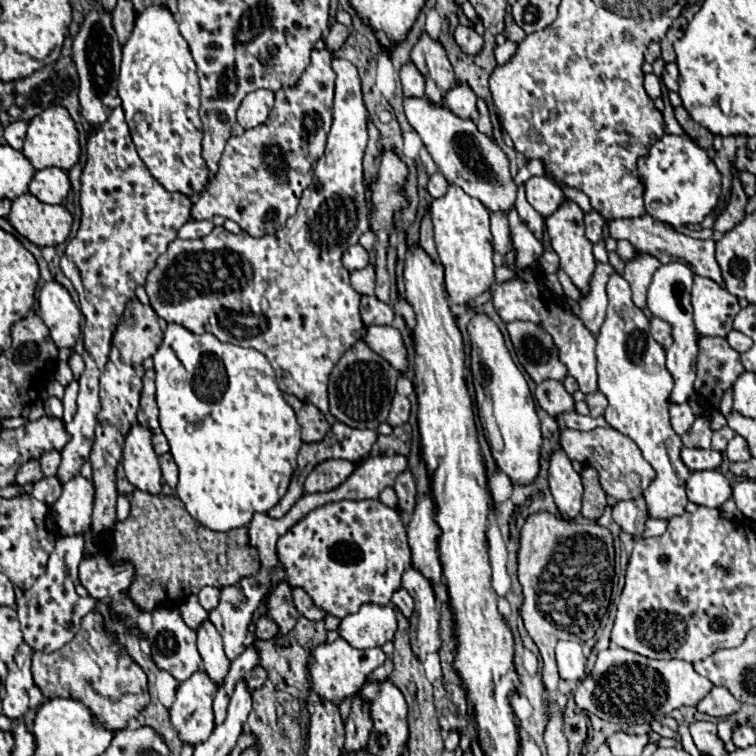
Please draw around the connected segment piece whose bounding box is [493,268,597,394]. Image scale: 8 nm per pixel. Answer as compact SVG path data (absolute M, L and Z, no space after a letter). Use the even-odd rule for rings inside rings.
M523 268L517 272L517 278L511 282L505 282L501 286L495 286L493 290L493 306L503 322L513 320L531 320L541 324L555 340L555 346L559 350L561 362L567 366L569 376L573 376L579 384L579 390L585 394L597 392L597 370L595 370L595 336L587 332L587 328L581 324L581 320L573 314L569 314L559 298L549 292L549 288L543 284L543 276L537 270Z

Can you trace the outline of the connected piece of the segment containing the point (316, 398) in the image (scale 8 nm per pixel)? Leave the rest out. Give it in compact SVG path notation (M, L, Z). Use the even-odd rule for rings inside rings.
M333 58L333 70L337 74L337 80L335 80L335 104L333 104L333 126L329 130L329 136L327 136L327 146L325 146L325 152L323 156L319 158L319 164L315 168L315 176L313 176L313 186L303 194L301 202L299 202L299 208L297 212L287 220L287 224L283 228L279 228L273 236L263 236L263 238L253 238L249 236L247 232L241 232L241 234L231 234L227 232L223 226L215 226L213 232L209 236L203 236L199 240L181 240L181 238L175 238L167 250L157 258L157 264L155 268L149 272L147 276L147 282L145 282L145 290L147 290L147 296L149 296L149 304L151 308L157 312L159 318L163 318L165 322L173 322L173 324L181 324L185 326L187 330L195 332L195 334L203 334L203 332L211 332L215 334L221 342L231 342L231 344L239 344L239 346L245 346L245 348L255 348L259 350L261 354L267 356L267 360L271 362L273 370L275 370L275 376L277 376L277 384L279 384L279 390L285 392L285 394L295 394L301 402L305 404L313 404L317 406L325 416L327 420L333 424L335 418L331 416L329 412L329 402L327 402L327 382L329 382L329 374L333 370L333 366L339 362L339 358L361 338L365 338L365 324L361 322L361 316L359 316L359 298L361 294L357 294L351 284L349 284L349 272L343 268L341 264L341 256L343 252L351 246L351 244L357 244L359 242L359 236L365 234L369 230L369 210L367 210L367 204L365 204L365 190L363 190L363 154L365 154L365 146L367 146L367 110L365 110L365 104L363 104L363 96L359 92L359 74L355 72L355 66L349 62L349 60L343 60L343 58Z

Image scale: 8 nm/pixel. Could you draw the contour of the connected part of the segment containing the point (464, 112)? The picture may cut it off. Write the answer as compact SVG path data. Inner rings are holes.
M459 82L451 92L447 92L447 100L445 100L445 104L461 118L471 118L471 114L477 110L475 102L477 102L477 96L471 92L471 88Z

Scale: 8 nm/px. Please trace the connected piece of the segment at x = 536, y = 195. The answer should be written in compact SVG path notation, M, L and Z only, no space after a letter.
M533 176L525 182L525 192L527 192L527 200L529 204L541 212L543 218L551 216L563 202L565 202L565 194L563 190L549 178L545 176Z

